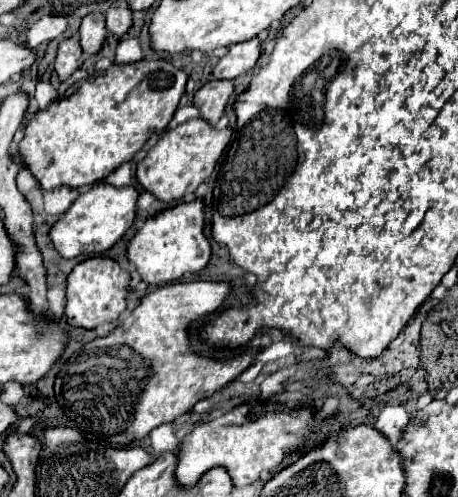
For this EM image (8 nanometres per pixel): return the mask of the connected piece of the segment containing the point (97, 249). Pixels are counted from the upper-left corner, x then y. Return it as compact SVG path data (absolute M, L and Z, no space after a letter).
M96 183L90 189L82 191L72 207L54 223L50 229L50 239L62 257L72 259L80 253L84 255L100 255L110 249L116 241L124 237L124 233L132 227L136 219L140 191L132 185L114 187L110 183Z

